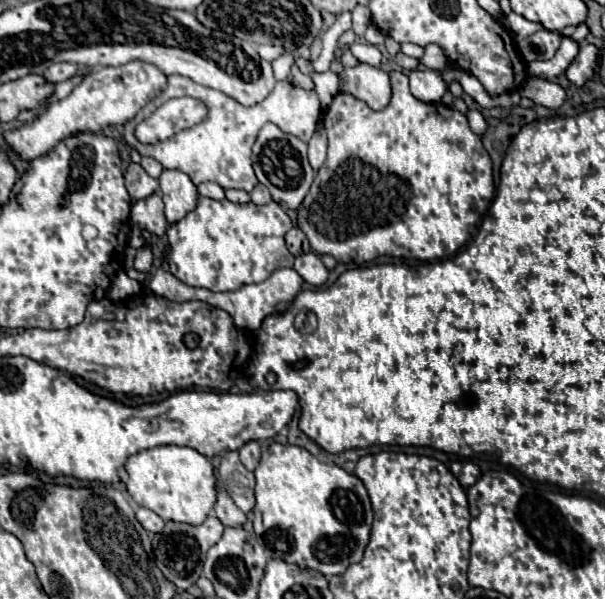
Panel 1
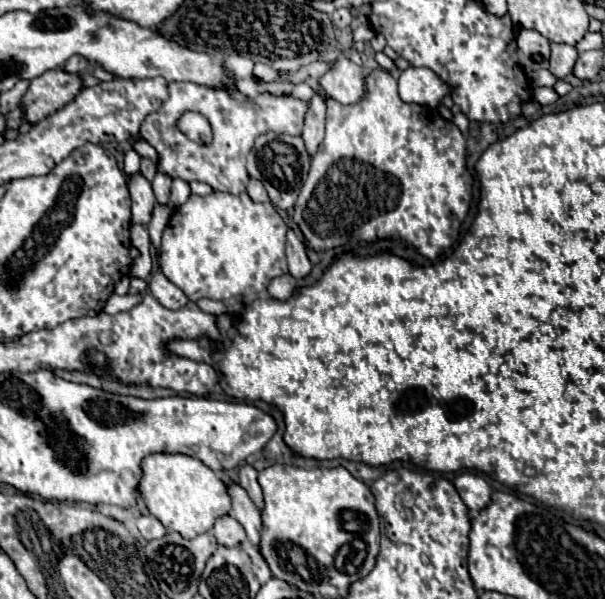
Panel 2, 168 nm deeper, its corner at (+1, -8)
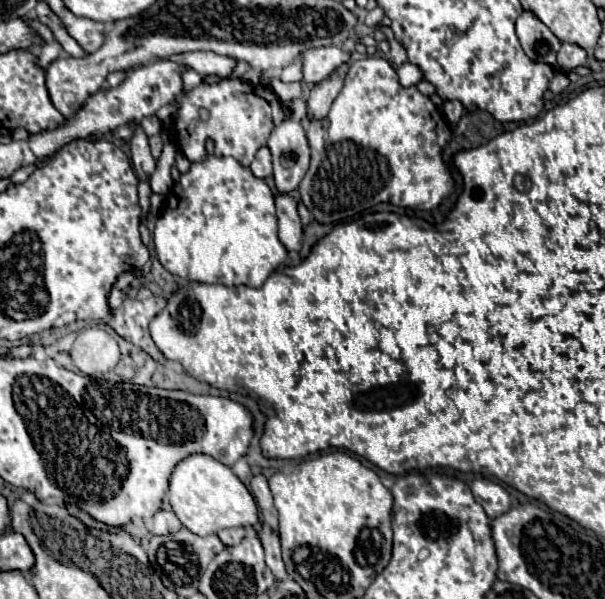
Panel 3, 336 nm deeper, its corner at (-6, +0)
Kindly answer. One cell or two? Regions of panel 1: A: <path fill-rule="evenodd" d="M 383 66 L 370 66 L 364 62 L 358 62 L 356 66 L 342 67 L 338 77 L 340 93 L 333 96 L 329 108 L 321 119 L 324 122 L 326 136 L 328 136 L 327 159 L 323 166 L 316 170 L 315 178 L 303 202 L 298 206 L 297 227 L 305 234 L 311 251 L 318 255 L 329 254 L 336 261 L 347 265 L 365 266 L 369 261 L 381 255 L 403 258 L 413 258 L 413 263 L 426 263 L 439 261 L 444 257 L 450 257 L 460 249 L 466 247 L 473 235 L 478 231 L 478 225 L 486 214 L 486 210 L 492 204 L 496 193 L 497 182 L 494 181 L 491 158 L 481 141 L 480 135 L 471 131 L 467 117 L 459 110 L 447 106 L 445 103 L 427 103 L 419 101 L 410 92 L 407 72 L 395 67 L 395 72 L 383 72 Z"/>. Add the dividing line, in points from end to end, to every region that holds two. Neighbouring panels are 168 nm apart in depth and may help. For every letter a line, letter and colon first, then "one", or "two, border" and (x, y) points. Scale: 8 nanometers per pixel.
A: two, border (390, 72), (390, 98), (381, 109), (373, 109), (362, 99), (347, 92), (341, 92)

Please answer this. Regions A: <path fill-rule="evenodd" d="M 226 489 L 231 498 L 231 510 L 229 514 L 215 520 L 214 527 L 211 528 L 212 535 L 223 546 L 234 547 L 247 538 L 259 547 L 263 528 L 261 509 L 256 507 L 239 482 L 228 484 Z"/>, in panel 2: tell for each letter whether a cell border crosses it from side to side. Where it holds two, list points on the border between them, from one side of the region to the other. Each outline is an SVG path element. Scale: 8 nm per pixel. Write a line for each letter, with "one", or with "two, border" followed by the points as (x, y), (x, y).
A: two, border (228, 514), (242, 526), (247, 537)

